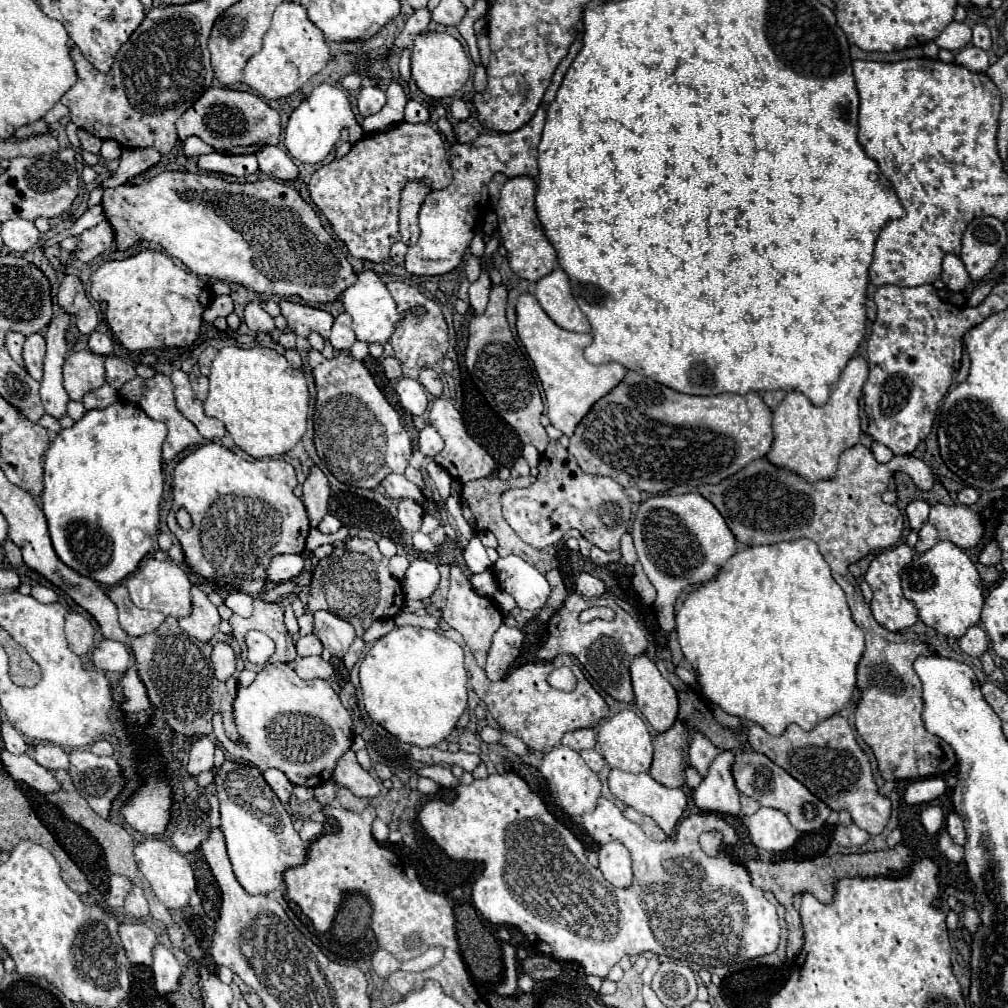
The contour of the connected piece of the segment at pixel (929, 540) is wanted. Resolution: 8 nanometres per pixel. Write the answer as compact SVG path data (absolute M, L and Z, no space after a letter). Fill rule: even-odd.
M931 506L929 520L919 530L919 542L915 550L919 554L927 552L933 544L949 540L955 546L967 550L979 544L983 536L983 520L979 512L973 512L969 506Z

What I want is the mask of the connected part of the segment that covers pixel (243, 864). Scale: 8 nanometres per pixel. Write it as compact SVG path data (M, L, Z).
M225 760L221 768L215 770L215 786L217 786L217 798L219 798L219 812L221 812L221 832L225 834L227 854L233 864L233 872L239 880L239 884L249 894L267 894L271 890L283 890L283 872L291 866L299 866L305 862L307 846L299 838L299 834L293 830L291 816L275 796L275 792L265 782L259 768L249 764L239 764Z

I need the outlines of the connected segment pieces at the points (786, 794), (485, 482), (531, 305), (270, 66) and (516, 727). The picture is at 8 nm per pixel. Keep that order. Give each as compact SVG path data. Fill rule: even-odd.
M737 750L733 760L733 778L741 794L755 798L761 806L781 810L789 818L793 828L799 832L811 832L821 828L831 814L831 810L819 798L815 798L801 782L789 776L783 768L773 764L765 754L759 754L753 750Z
M527 476L527 478L509 478L507 482L499 480L499 478L479 478L479 480L471 480L471 482L465 482L463 484L463 490L461 490L461 504L463 504L463 518L469 522L469 526L475 530L475 532L483 532L483 530L489 530L497 536L499 540L499 546L497 546L497 552L499 556L509 556L509 554L517 554L521 558L525 558L525 562L529 562L533 568L537 568L541 574L557 568L557 562L553 558L553 548L543 548L543 550L537 550L529 544L525 544L513 530L511 526L505 522L503 514L501 514L501 496L503 492L511 490L511 488L525 488L529 484L533 484L535 478L533 476Z
M523 292L517 298L515 312L517 312L519 340L523 342L527 354L539 374L543 390L545 390L547 416L557 430L561 430L567 436L573 436L575 426L589 412L589 408L599 398L603 398L607 392L611 392L623 380L627 370L617 362L609 362L609 364L601 364L601 366L589 364L583 358L583 350L585 350L585 346L591 344L593 336L559 328L539 306L537 298L531 296L529 292Z
M283 2L273 12L273 22L263 38L261 52L251 56L243 70L245 84L265 100L279 100L291 96L311 76L321 72L329 58L331 54L323 32L307 18L305 8L297 2Z
M457 630L443 632L447 638L455 640L465 650L465 668L471 674L471 686L475 694L487 704L487 710L493 714L497 724L519 736L531 750L535 752L549 752L553 746L559 746L565 732L579 730L579 728L593 728L601 718L607 716L609 706L605 700L595 692L595 688L589 684L585 674L579 666L573 664L573 660L567 654L559 654L551 662L528 663L515 668L507 678L499 682L491 682L485 676L485 670L477 666L473 654L469 652L467 644L463 642L463 636ZM557 666L567 666L577 676L577 688L573 692L561 692L547 684L547 674L555 670Z

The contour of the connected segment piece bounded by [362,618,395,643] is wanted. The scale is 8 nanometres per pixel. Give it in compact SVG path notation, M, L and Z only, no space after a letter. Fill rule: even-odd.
M385 618L376 620L372 626L366 630L362 639L366 643L374 642L382 636L388 634L395 627L395 622L392 618ZM386 619L386 620L385 620Z

